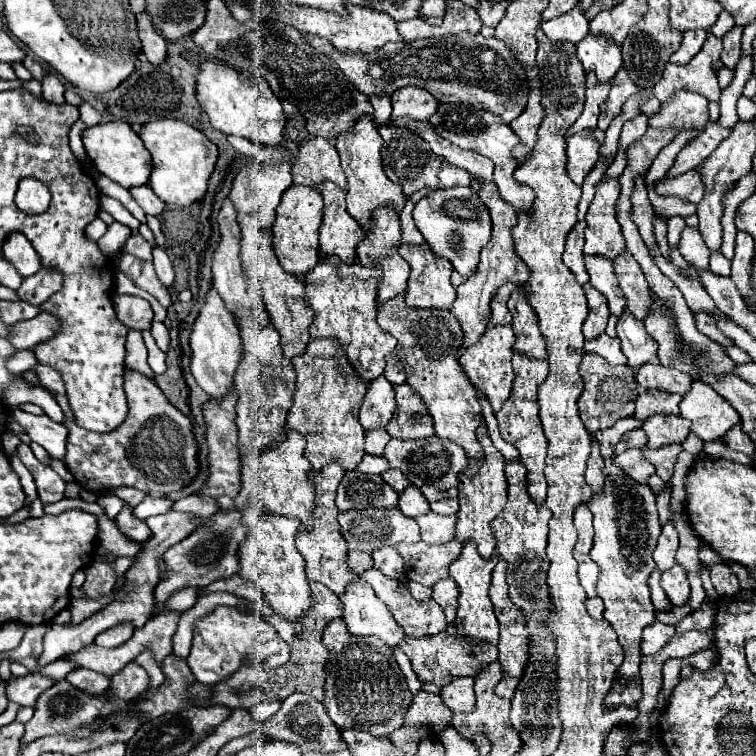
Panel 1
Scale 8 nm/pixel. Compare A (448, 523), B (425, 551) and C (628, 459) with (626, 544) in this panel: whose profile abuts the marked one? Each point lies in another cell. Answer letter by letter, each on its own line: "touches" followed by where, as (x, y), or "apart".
A: apart
B: apart
C: touches (625, 473)

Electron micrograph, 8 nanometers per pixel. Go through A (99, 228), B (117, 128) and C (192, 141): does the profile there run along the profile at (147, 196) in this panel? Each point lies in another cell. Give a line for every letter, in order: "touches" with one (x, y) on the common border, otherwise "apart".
A: apart
B: touches (138, 185)
C: touches (156, 194)

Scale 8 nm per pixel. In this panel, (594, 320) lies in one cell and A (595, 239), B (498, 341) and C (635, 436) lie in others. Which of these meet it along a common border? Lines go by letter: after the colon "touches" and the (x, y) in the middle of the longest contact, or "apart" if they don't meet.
A: apart
B: apart
C: apart

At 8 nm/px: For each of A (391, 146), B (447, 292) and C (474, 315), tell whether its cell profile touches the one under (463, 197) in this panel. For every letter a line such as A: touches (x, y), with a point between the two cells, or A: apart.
A: touches (454, 186)
B: touches (440, 255)
C: touches (490, 234)

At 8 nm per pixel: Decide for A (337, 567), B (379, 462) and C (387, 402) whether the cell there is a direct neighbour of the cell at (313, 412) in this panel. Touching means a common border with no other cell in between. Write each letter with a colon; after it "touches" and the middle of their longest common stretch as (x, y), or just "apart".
A: touches (329, 463)
B: touches (359, 460)
C: touches (360, 408)

